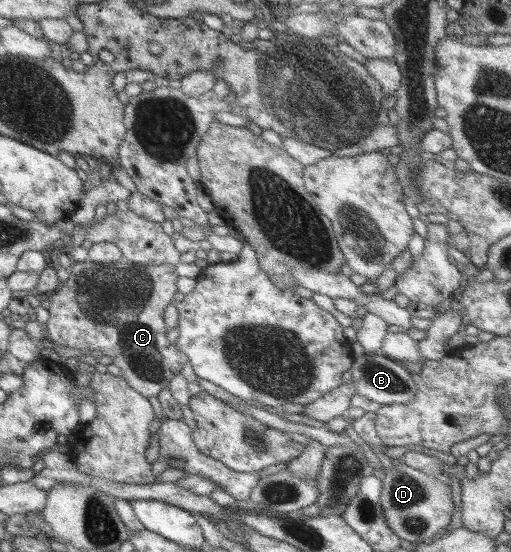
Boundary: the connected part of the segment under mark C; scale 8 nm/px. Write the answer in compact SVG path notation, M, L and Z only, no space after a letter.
M121 258L112 264L100 264L92 261L86 262L72 262L68 267L70 277L68 280L56 290L56 293L50 298L49 307L49 319L44 325L48 331L48 339L52 341L56 346L66 346L66 348L74 348L74 350L90 350L94 354L101 354L112 358L112 364L122 370L121 377L128 383L128 386L139 392L142 396L148 398L149 396L158 396L158 393L169 386L171 378L175 377L175 374L182 373L182 367L188 363L188 358L184 356L183 352L176 345L172 345L166 337L169 329L166 327L164 321L164 309L168 304L174 303L174 294L177 292L176 280L179 275L175 272L175 267L171 264L160 265L139 265L128 262L126 259Z

